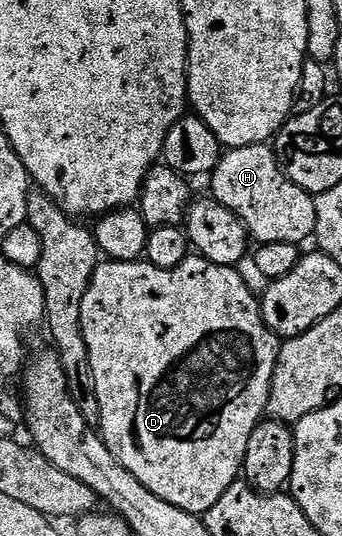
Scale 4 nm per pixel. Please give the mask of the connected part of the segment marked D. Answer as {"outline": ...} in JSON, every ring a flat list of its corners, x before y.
{"outline":[[189,257,181,265,173,269,157,269,157,265,146,261,117,260,100,262,96,267,89,289,81,301,79,310,79,324,83,330,82,346,87,347,87,363,91,366,91,379,95,382,95,403,99,406,98,434,103,436,105,444,149,489,149,493,157,493,161,501,169,501,169,505,177,505,177,509,185,509,185,513,206,516,217,501,240,478,243,469,243,458,249,449,249,437,253,429,264,418,271,382,275,366,279,360,279,348,281,340,274,335,265,325,260,300,251,292,249,284,243,280,242,270,226,267,225,265,213,265,213,261,202,257]]}

